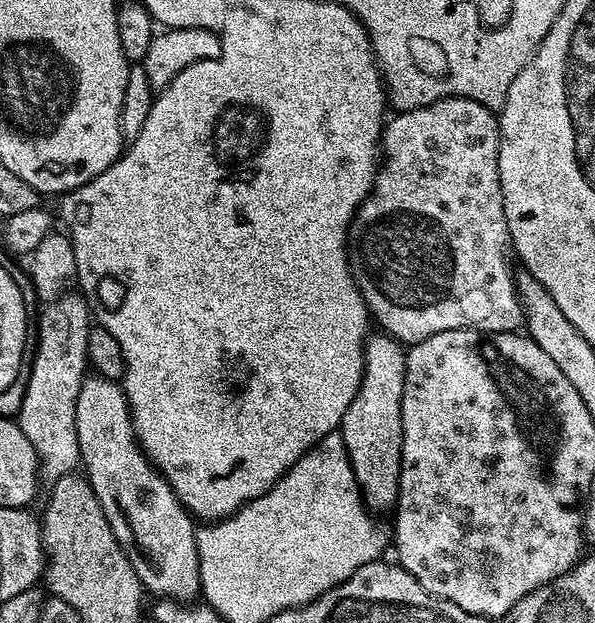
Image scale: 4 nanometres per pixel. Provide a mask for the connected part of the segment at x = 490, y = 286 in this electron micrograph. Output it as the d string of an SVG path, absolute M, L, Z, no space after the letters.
M447 95L432 105L400 111L393 117L385 120L382 129L384 158L374 176L374 188L358 206L348 232L350 272L373 322L403 345L445 331L517 332L524 320L506 260L511 242L500 189L498 115L480 101Z

